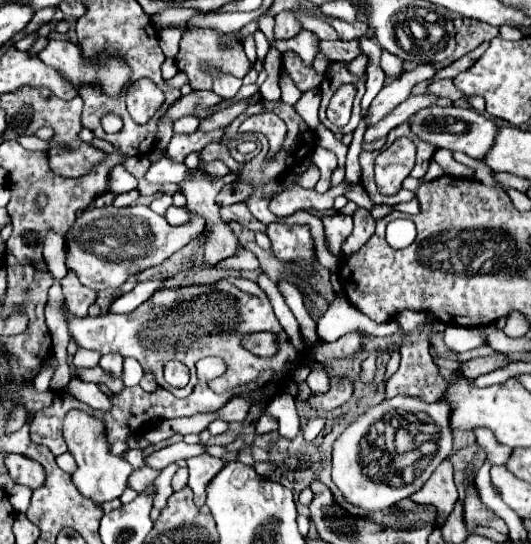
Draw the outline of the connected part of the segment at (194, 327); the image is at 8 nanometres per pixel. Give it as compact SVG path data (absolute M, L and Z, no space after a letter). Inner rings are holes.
M226 279L214 285L194 285L188 289L160 289L150 297L146 303L142 303L136 311L116 315L116 313L106 313L100 317L76 317L68 309L64 309L68 329L72 339L78 343L78 347L90 349L90 351L100 351L104 353L120 353L122 357L136 357L144 371L152 371L156 375L156 381L160 387L168 389L176 397L186 397L194 385L198 383L196 379L196 361L208 355L222 357L228 365L228 371L210 381L212 391L228 391L232 387L238 387L240 383L252 383L256 381L256 375L260 375L262 369L274 369L280 371L282 381L292 375L292 371L300 365L300 355L296 349L290 345L288 335L284 333L282 325L278 323L272 305L266 297L266 293L252 281L246 279ZM252 331L268 331L268 333L284 333L284 339L278 343L278 349L272 357L256 357L248 353L242 345L242 333L252 333ZM168 359L178 359L190 369L190 383L184 389L174 389L170 387L164 377L164 363Z

